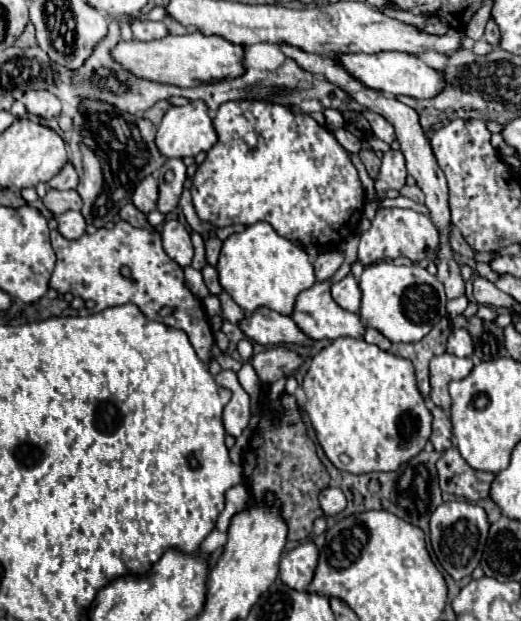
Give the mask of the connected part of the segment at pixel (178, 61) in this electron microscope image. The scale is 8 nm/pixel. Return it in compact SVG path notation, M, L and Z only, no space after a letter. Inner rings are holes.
M193 31L183 37L167 35L157 41L137 41L137 39L119 41L111 51L113 61L121 63L131 75L155 83L177 85L177 87L197 87L201 83L211 83L211 81L221 81L221 79L241 75L243 53L245 49L241 45L233 45L219 35L205 37L199 31Z

